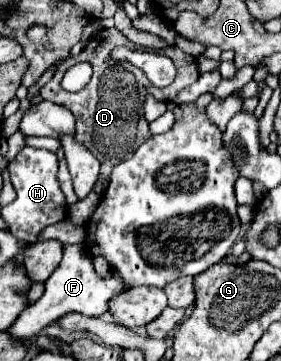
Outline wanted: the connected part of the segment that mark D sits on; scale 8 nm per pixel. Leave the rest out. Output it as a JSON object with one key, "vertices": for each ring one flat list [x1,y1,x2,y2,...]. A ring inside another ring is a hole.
{"vertices":[[97,32,87,42,87,48,77,58,67,58,63,64,59,64,53,78,45,86,41,86,41,90,39,90,39,94,45,100,61,104,61,106,65,106,67,110,73,112,73,116,77,120,75,122,77,124,77,140,83,146,87,146,91,150,91,154,101,162,99,180,97,180,97,184,93,188,97,194,103,194,103,186,109,180,111,168,115,164,119,164,125,156,131,156,139,148,139,144,143,144,143,140,151,138,149,124,143,118,145,94,151,92,157,100,169,102,169,100,175,98,175,94,179,90,183,90,185,86,193,84,199,78,197,58,187,54,187,60,179,60,179,64,175,64,175,68,177,68,175,82,171,86,167,86,167,88,155,88,155,86,151,86,151,82,147,80,147,76,141,70,137,70,137,76,135,76,133,72,129,72,121,64,113,64,109,60,111,50,113,50,113,32,109,32,109,38,101,38,101,32],[77,62,89,62,93,66,93,76,91,76,89,84,83,90,67,92,67,90,61,88,61,78,63,78,65,70,71,68],[101,182,105,182,105,184,101,184]]}

